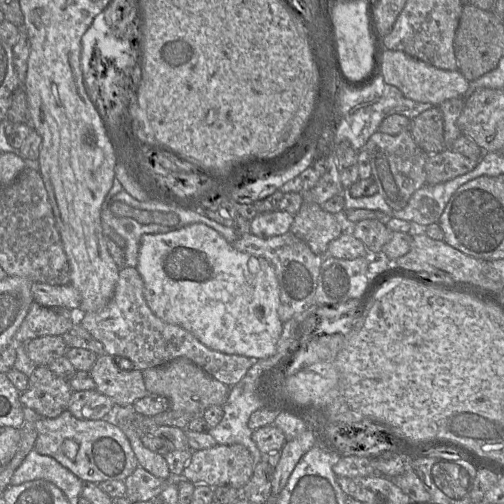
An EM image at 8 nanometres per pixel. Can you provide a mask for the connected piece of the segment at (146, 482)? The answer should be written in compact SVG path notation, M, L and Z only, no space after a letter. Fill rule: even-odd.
M138 467L124 481L126 484L126 496L132 502L146 502L154 499L170 484L177 483L172 476L168 479L158 478L142 467Z

